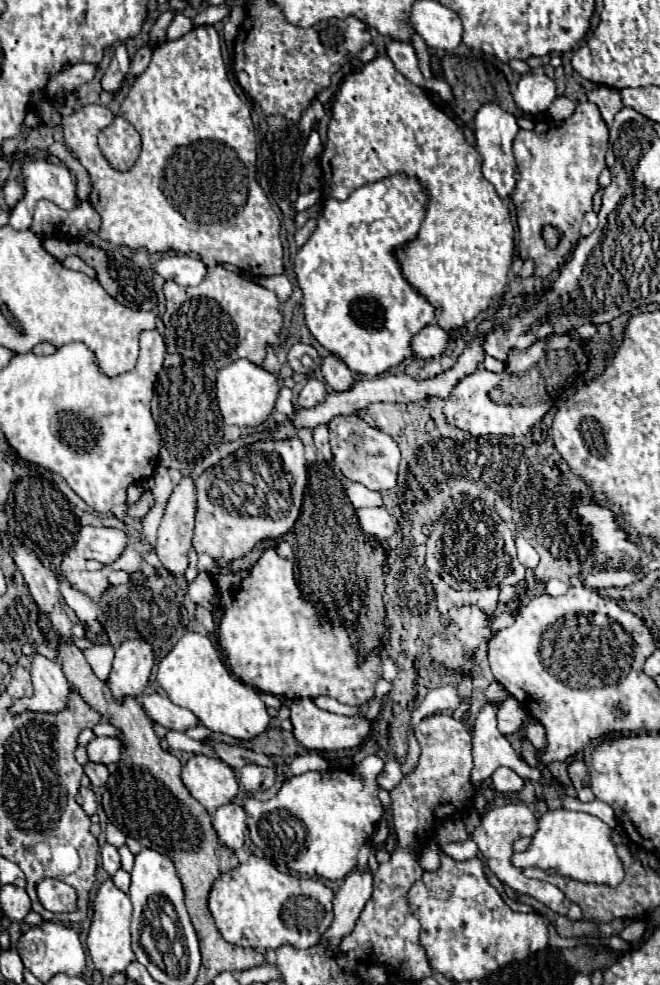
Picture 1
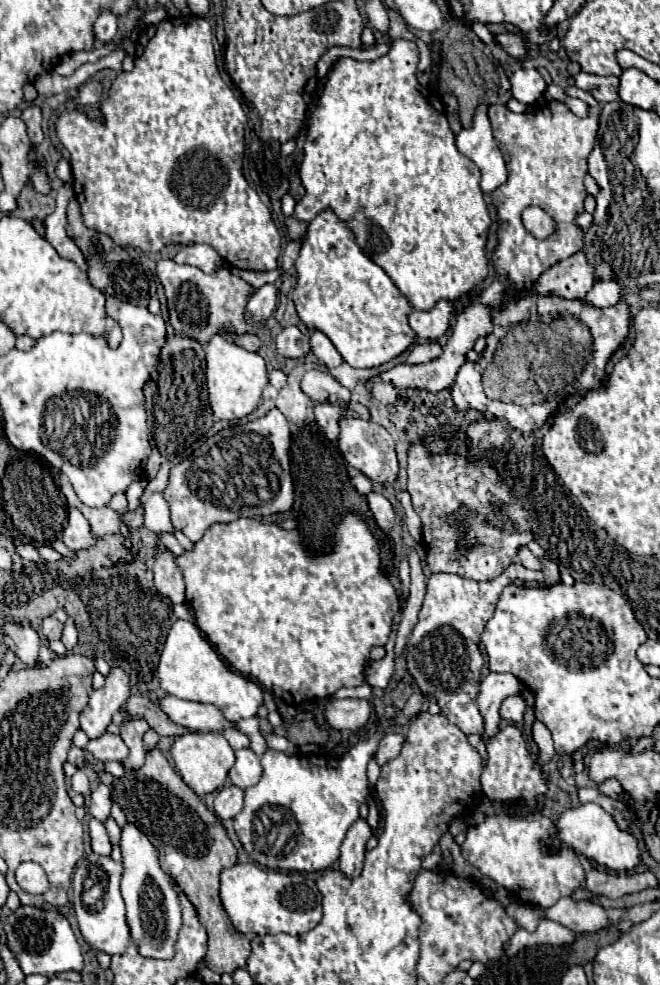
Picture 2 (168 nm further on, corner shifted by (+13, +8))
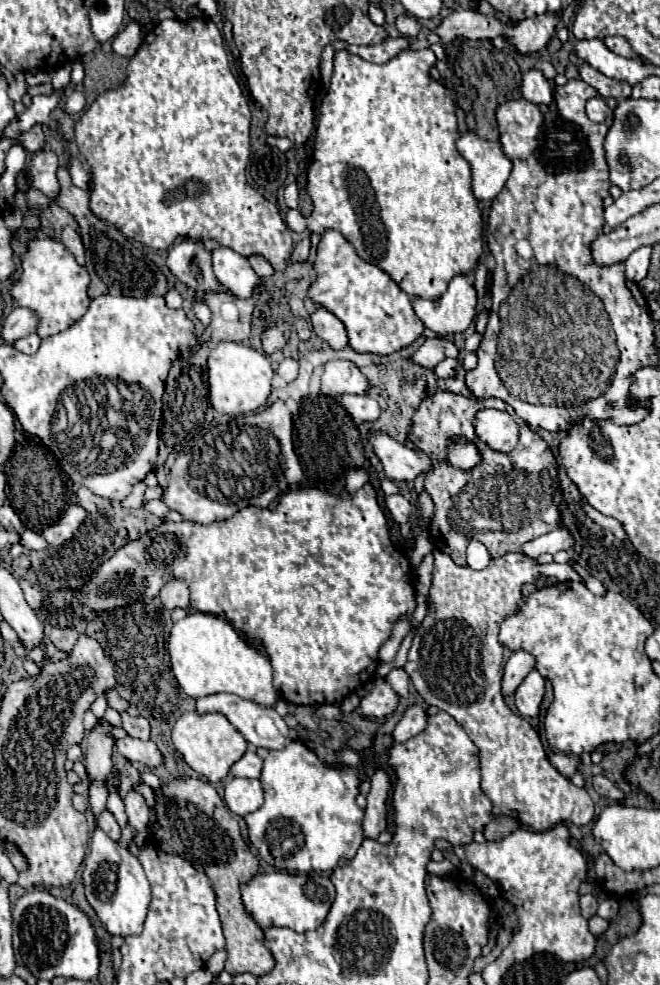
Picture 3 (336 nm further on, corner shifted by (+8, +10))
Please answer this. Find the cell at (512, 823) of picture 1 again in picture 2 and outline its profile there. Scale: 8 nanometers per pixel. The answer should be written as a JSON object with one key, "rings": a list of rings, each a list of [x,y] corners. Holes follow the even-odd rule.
{"rings":[[[540,812],[528,816],[488,816],[482,824],[468,828],[466,842],[462,844],[462,856],[498,886],[504,886],[516,894],[522,902],[550,908],[562,896],[570,896],[578,886],[584,884],[584,870],[572,848],[562,846],[556,852],[542,850],[542,844],[550,844],[554,836],[554,822]]]}

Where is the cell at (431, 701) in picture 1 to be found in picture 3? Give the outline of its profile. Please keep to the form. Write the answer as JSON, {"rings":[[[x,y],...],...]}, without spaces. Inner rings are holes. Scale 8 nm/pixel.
{"rings":[[[293,740],[285,750],[269,752],[259,782],[265,794],[265,802],[259,810],[245,816],[245,824],[249,830],[251,844],[259,850],[259,856],[267,864],[287,872],[291,870],[325,872],[325,870],[333,870],[339,864],[339,860],[351,860],[355,856],[357,848],[363,842],[363,834],[361,834],[363,810],[355,802],[361,784],[357,768],[327,766],[305,744]]]}

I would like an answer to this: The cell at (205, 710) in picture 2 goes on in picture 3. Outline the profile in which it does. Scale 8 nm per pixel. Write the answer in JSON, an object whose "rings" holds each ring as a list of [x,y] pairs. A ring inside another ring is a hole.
{"rings":[[[213,694],[213,696],[197,698],[195,712],[197,714],[211,714],[211,712],[223,714],[233,724],[233,728],[239,730],[243,734],[243,738],[247,742],[251,742],[253,746],[263,746],[267,750],[283,750],[291,742],[285,720],[273,708],[263,708],[253,702],[245,702],[243,698],[237,698],[235,694]]]}

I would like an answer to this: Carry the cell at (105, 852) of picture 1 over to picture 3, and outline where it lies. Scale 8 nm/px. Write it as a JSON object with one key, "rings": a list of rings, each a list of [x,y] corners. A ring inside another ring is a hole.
{"rings":[[[103,810],[103,812],[97,816],[97,826],[99,826],[99,828],[101,828],[101,830],[111,838],[111,840],[119,840],[121,830],[119,830],[115,818],[113,818],[107,810]]]}

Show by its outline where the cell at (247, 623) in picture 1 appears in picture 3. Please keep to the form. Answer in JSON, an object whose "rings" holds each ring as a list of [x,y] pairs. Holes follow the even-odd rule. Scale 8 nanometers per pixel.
{"rings":[[[365,484],[353,496],[347,496],[347,492],[341,492],[339,496],[331,496],[331,494],[317,490],[317,488],[297,488],[297,490],[289,490],[287,494],[283,494],[275,510],[249,506],[245,510],[239,510],[229,520],[213,522],[207,526],[193,526],[193,522],[185,522],[185,520],[177,522],[177,524],[175,522],[161,522],[157,528],[153,528],[149,534],[141,536],[137,542],[131,542],[129,546],[123,546],[121,550],[117,550],[117,554],[109,562],[105,562],[101,566],[101,570],[95,572],[93,580],[89,580],[81,590],[57,592],[53,596],[45,596],[45,606],[43,606],[45,616],[41,616],[41,620],[45,618],[49,624],[71,626],[73,618],[91,620],[93,614],[101,612],[101,610],[113,610],[117,606],[127,606],[129,602],[137,602],[137,600],[139,602],[141,600],[151,602],[153,596],[159,594],[159,590],[165,582],[169,582],[171,578],[181,578],[181,580],[187,580],[187,586],[191,590],[191,608],[205,612],[205,614],[213,614],[213,616],[225,616],[225,620],[235,624],[235,630],[241,632],[251,644],[261,644],[267,658],[271,660],[273,686],[277,688],[281,698],[285,698],[287,702],[291,702],[295,706],[299,706],[299,704],[321,706],[321,704],[333,704],[333,702],[349,696],[359,684],[365,684],[365,682],[375,678],[373,672],[377,670],[377,664],[379,664],[377,652],[379,652],[381,644],[387,642],[387,638],[391,636],[393,622],[401,614],[413,614],[413,610],[415,610],[415,588],[413,588],[413,578],[411,578],[411,570],[409,569],[411,566],[405,553],[394,546],[389,537],[385,514],[377,504],[377,494],[375,494],[371,484]]]}

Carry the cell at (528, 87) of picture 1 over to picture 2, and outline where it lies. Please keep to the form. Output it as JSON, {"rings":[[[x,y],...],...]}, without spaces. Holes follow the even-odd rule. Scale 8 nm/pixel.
{"rings":[[[518,68],[512,78],[512,96],[522,104],[534,104],[546,90],[546,82],[536,68]]]}

